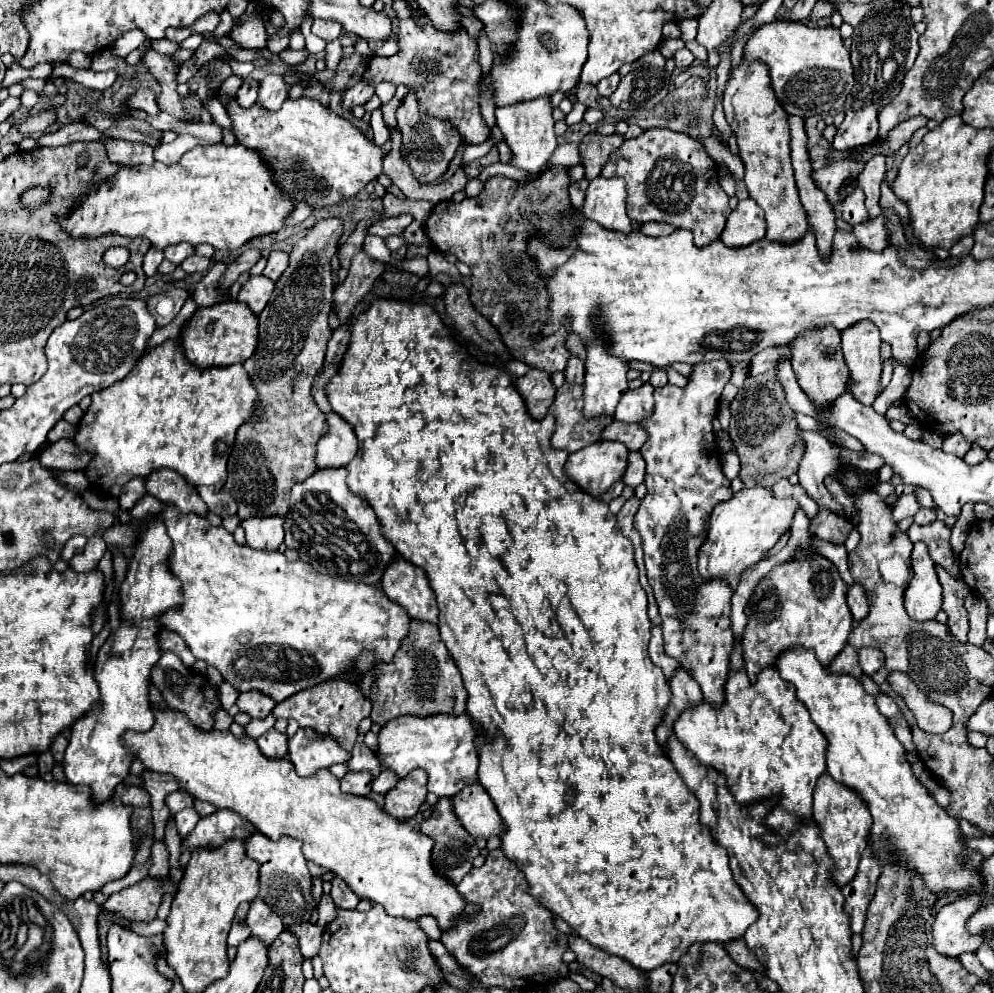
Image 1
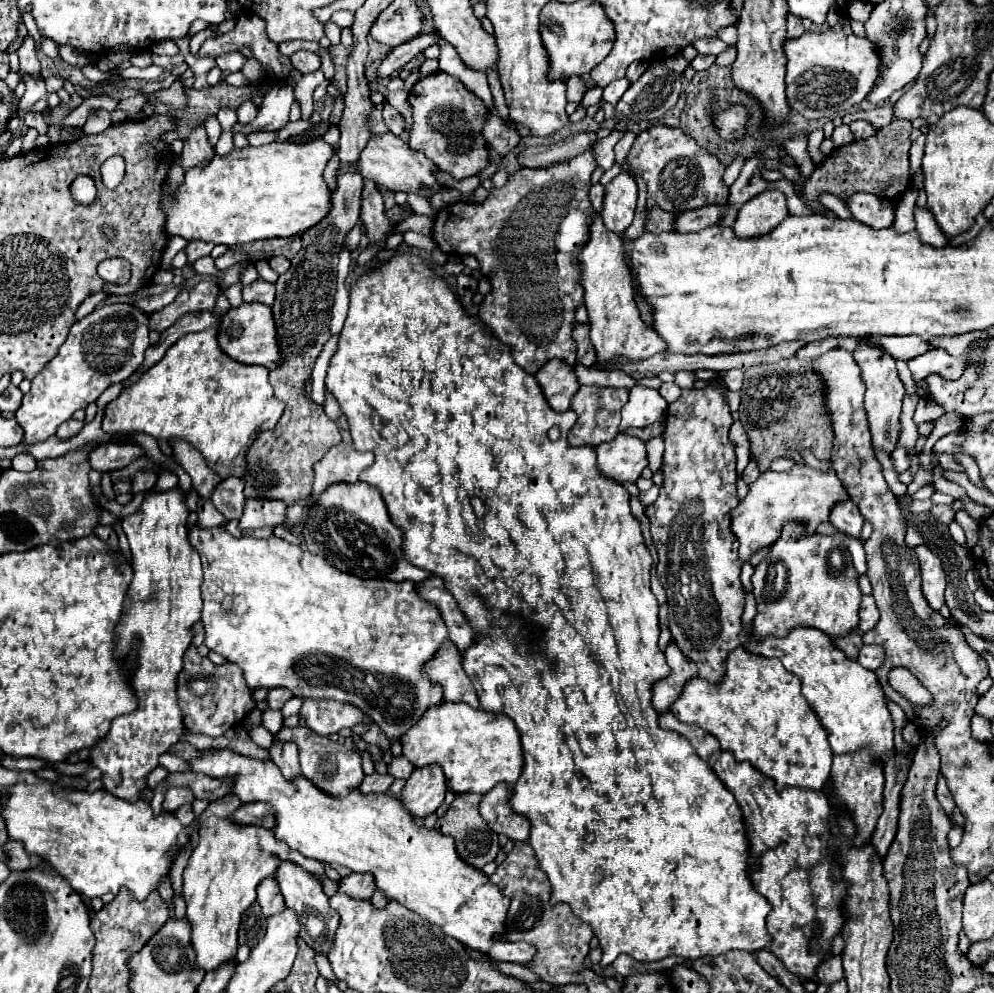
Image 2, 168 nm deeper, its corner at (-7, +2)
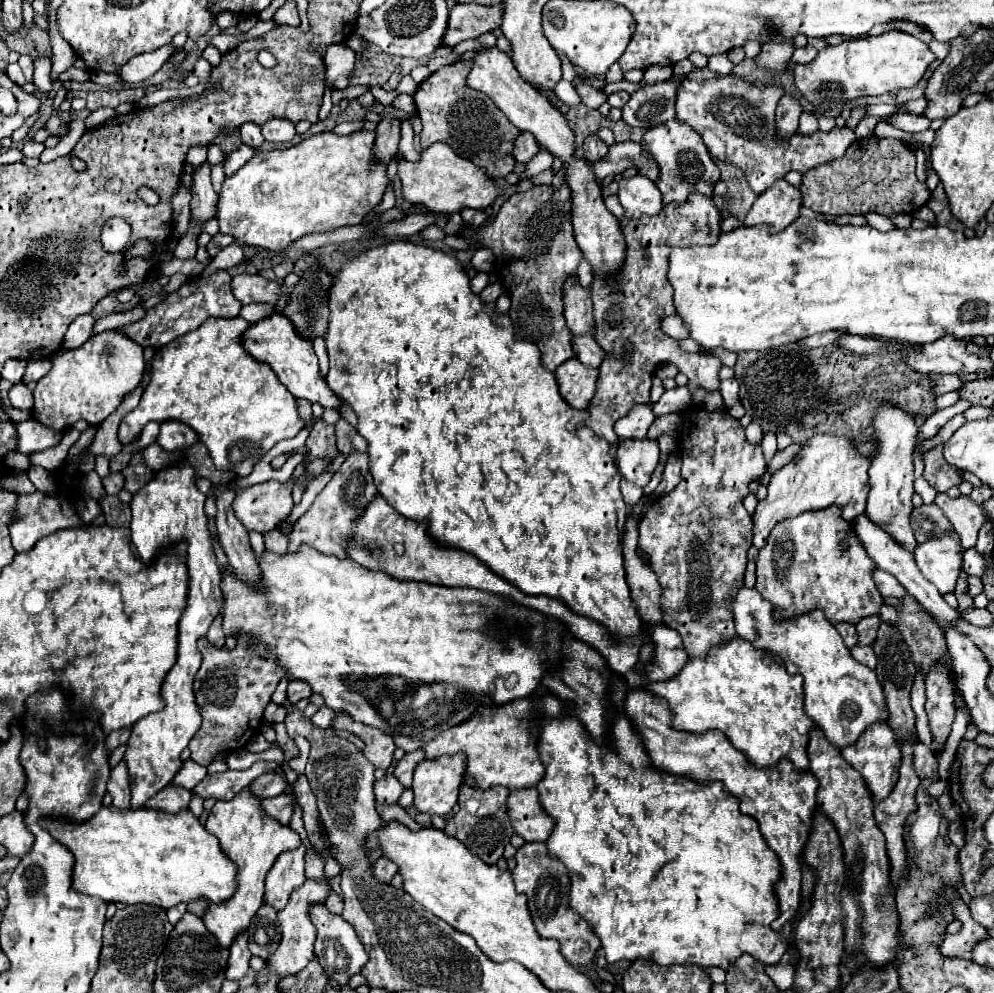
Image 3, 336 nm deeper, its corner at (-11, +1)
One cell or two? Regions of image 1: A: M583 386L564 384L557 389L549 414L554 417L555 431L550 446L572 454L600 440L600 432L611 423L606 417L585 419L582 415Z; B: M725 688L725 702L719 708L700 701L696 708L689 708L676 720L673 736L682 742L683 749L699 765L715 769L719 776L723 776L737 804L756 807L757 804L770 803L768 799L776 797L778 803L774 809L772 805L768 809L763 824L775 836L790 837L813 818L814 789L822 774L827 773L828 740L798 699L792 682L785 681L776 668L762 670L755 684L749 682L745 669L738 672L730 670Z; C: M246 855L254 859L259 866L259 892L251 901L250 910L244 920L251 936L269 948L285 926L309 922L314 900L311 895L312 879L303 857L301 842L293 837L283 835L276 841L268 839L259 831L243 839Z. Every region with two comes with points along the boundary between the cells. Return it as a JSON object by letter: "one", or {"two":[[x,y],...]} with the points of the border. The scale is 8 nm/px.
{"A":"one","B":"one","C":{"two":[[257,896],[269,906],[284,926]]}}

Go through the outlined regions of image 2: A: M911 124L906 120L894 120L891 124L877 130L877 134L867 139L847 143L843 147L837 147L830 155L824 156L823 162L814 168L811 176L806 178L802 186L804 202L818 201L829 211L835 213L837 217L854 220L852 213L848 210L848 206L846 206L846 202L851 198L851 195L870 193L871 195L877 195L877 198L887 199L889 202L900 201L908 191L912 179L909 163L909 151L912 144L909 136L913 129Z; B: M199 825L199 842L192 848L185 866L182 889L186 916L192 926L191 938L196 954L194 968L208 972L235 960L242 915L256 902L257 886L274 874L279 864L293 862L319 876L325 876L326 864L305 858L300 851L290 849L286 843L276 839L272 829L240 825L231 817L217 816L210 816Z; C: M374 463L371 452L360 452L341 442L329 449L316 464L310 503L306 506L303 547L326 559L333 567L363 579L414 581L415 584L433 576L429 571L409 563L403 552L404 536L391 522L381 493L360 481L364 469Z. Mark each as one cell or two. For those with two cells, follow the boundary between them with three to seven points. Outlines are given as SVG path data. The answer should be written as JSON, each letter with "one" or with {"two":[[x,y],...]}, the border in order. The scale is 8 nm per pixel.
{"A":{"two":[[818,201],[824,193],[831,193],[845,202]]},"B":"one","C":{"two":[[360,481],[334,483],[315,501],[310,502]]}}

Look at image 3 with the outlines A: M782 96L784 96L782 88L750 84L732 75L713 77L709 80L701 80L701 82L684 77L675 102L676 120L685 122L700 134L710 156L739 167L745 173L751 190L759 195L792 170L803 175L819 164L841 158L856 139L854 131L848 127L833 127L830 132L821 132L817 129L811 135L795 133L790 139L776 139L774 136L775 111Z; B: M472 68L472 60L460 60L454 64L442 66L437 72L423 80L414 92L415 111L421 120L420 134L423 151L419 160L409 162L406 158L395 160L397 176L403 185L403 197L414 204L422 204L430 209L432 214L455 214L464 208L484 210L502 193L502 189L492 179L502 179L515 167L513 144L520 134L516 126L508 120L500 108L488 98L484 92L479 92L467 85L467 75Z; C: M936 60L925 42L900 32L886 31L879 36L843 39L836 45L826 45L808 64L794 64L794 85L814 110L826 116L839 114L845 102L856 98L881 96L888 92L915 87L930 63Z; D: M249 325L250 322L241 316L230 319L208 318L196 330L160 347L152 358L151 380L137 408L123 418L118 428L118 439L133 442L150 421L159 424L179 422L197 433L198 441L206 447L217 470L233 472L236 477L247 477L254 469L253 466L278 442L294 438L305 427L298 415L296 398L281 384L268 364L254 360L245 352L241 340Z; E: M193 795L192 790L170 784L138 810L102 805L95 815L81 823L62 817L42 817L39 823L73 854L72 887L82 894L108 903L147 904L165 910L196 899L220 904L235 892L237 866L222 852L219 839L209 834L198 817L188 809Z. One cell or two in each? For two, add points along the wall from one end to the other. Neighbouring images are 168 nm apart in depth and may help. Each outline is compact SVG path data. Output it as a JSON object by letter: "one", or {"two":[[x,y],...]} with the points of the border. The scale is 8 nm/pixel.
{"A":"one","B":{"two":[[424,149],[434,141],[443,141],[458,155],[464,156],[482,167],[492,178]]},"C":"one","D":"one","E":{"two":[[145,807],[152,807],[170,813],[183,808],[187,809]]}}

